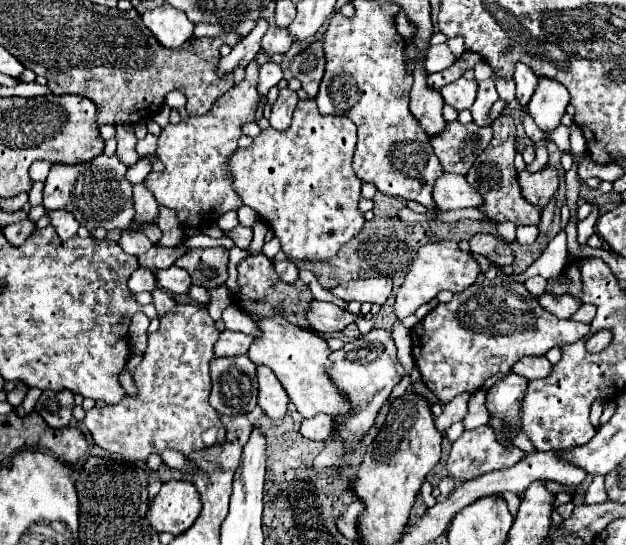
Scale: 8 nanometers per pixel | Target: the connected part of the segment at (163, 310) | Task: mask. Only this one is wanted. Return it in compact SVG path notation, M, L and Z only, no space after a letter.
M154 289L152 291L152 303L154 303L154 307L156 307L156 311L160 315L166 315L176 305L174 299L166 291L162 291L162 289Z

